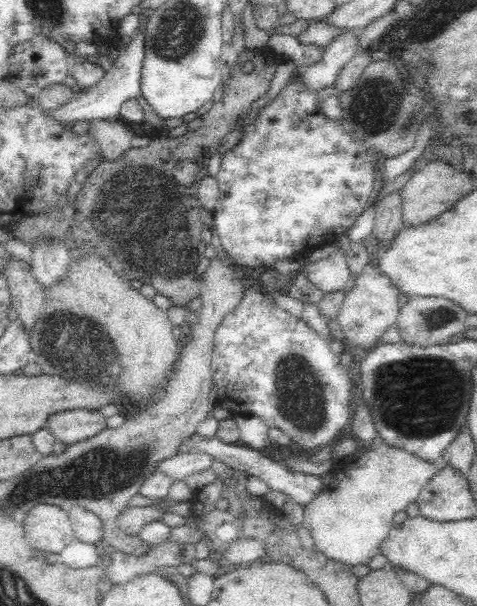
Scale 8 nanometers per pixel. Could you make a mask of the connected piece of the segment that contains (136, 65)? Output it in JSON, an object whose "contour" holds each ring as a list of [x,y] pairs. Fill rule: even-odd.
{"contour":[[[139,29],[131,36],[131,41],[127,45],[119,46],[119,55],[115,57],[115,63],[111,69],[104,73],[102,79],[92,87],[81,90],[81,93],[75,93],[73,98],[61,107],[45,110],[47,118],[63,126],[72,127],[77,121],[91,121],[107,119],[116,119],[120,112],[120,107],[129,99],[138,98],[140,94],[140,75],[142,72],[142,63],[144,60],[145,36],[147,31]]]}

